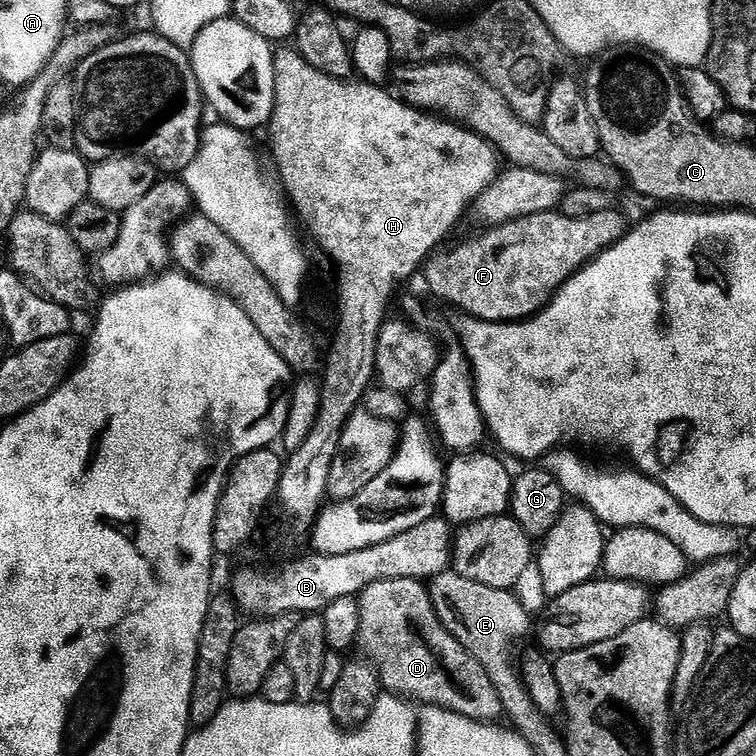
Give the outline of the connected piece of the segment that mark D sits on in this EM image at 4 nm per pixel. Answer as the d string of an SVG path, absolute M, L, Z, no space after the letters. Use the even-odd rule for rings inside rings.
M383 580L360 593L359 647L376 669L381 685L393 697L417 704L430 704L447 712L462 714L471 720L496 722L504 716L504 707L490 682L469 654L442 626L432 605L427 587L418 580Z

